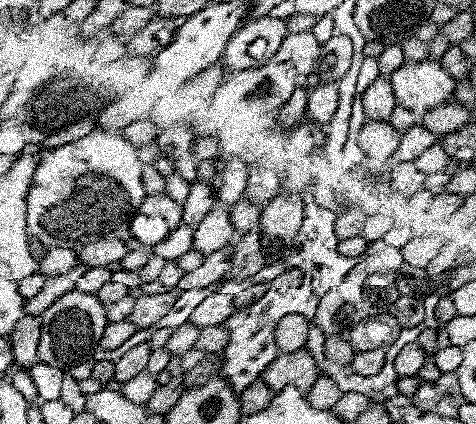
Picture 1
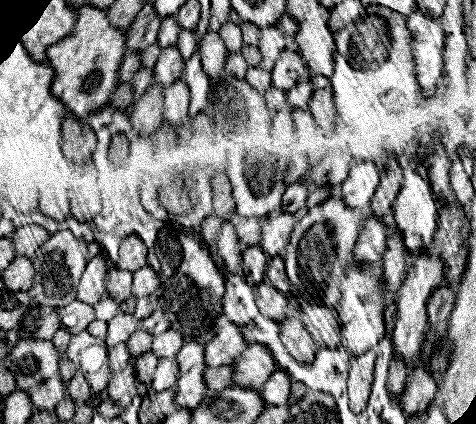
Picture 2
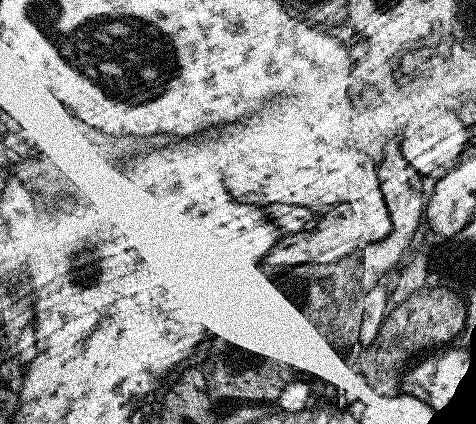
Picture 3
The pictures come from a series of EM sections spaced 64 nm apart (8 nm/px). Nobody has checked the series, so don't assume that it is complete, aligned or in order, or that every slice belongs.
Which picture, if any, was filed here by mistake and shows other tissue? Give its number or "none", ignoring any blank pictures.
3

